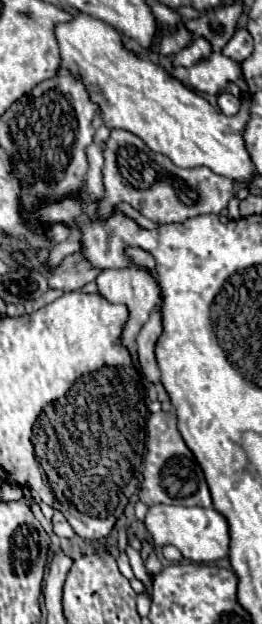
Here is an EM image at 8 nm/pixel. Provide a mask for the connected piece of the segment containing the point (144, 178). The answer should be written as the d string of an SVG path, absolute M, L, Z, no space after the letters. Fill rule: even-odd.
M111 129L111 137L103 149L103 185L105 199L99 203L91 221L106 219L113 205L125 201L153 223L183 223L185 219L215 213L219 215L233 197L233 181L213 173L207 167L181 169L163 153L151 151L137 135L125 129ZM143 153L143 155L141 155Z

